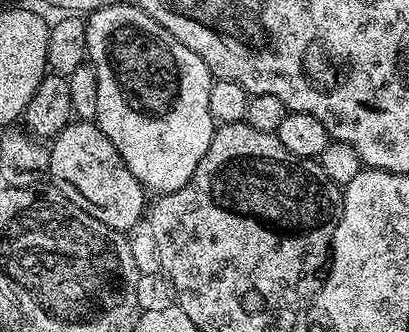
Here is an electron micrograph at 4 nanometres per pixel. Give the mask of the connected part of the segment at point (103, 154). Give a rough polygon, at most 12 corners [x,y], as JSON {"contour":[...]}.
{"contour":[[97,123],[52,138],[48,177],[80,211],[123,231],[147,190]]}

